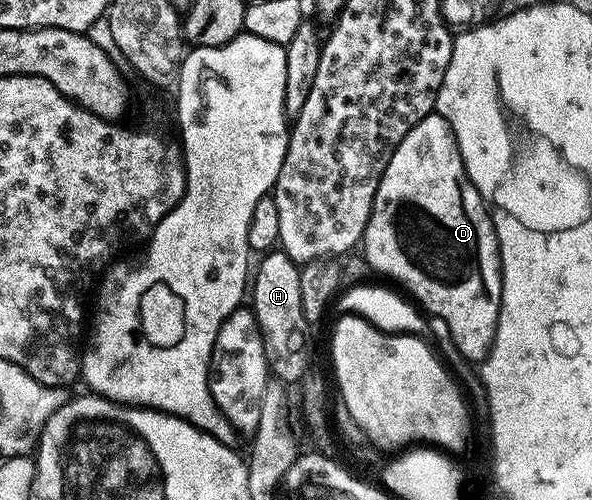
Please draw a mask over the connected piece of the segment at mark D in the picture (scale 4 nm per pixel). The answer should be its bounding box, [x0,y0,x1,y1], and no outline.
[361,115,503,361]

